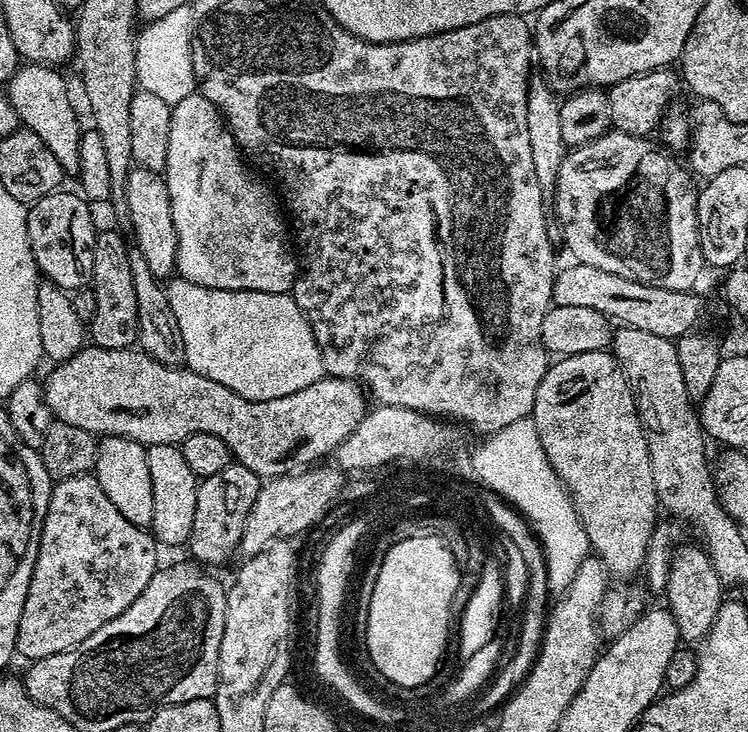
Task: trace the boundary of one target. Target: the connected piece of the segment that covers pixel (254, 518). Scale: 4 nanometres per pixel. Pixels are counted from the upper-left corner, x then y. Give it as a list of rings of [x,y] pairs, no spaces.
[[[324,462],[319,466],[309,466],[286,476],[265,479],[261,483],[258,498],[254,498],[250,514],[246,514],[246,526],[242,530],[238,549],[241,557],[258,554],[281,538],[293,538],[299,532],[314,527],[327,514],[328,507],[339,498],[340,491],[344,488],[345,476],[339,467],[329,464]]]

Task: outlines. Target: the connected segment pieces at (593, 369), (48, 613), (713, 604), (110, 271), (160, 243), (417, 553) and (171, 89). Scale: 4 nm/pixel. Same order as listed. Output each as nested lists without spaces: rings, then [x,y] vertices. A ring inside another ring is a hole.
[[[608,350],[557,359],[538,386],[530,418],[536,424],[542,450],[546,450],[552,468],[560,475],[584,523],[591,551],[604,561],[613,577],[632,576],[635,572],[637,575],[643,569],[650,538],[658,523],[658,501],[644,423],[636,409],[636,394],[628,384],[623,363]]]
[[[95,475],[71,476],[53,483],[50,506],[46,506],[46,518],[42,522],[42,534],[38,546],[38,558],[34,562],[34,574],[30,578],[30,590],[26,590],[26,606],[22,606],[22,618],[18,622],[17,653],[31,662],[50,658],[50,654],[62,654],[78,642],[86,642],[94,630],[102,630],[106,622],[118,618],[158,571],[156,564],[158,545],[148,528],[134,526],[106,498]]]
[[[687,542],[681,543],[672,554],[670,574],[663,590],[663,595],[668,596],[666,607],[678,622],[681,641],[699,642],[707,636],[716,612],[726,599],[724,592],[726,592],[725,585],[720,583],[720,575],[714,570],[707,551],[700,546],[695,548]]]
[[[100,230],[96,233],[90,286],[94,290],[94,298],[98,298],[98,310],[90,321],[90,340],[98,348],[131,348],[137,343],[138,303],[133,275],[130,274],[129,247],[129,241],[116,230]]]
[[[139,166],[131,167],[126,178],[126,199],[133,222],[130,236],[135,248],[146,258],[152,274],[159,278],[171,277],[176,272],[177,234],[174,216],[170,214],[170,190],[166,190],[163,175]]]
[[[417,534],[400,540],[389,549],[381,562],[381,568],[372,581],[372,597],[368,600],[368,622],[364,642],[369,658],[376,671],[397,687],[417,690],[431,678],[448,648],[450,637],[447,623],[450,622],[450,600],[455,587],[460,584],[461,569],[439,535]]]
[[[179,8],[166,18],[145,23],[136,36],[136,83],[145,92],[158,94],[162,102],[177,104],[197,91],[192,61],[192,9]]]

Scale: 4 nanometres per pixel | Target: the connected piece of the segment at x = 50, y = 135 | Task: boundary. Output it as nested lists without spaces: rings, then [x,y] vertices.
[[[21,63],[8,80],[6,91],[20,124],[38,134],[42,142],[46,142],[50,154],[58,158],[65,174],[76,174],[79,173],[78,146],[82,125],[76,117],[76,108],[68,97],[68,84],[56,72],[59,71],[55,67],[46,64]]]

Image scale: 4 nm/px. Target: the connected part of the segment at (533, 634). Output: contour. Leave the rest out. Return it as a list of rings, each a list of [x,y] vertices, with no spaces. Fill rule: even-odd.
[[[492,494],[488,496],[492,510],[492,524],[500,527],[503,535],[513,540],[518,549],[522,550],[522,555],[529,568],[529,584],[526,603],[524,609],[524,625],[520,628],[520,645],[516,648],[516,653],[512,656],[512,661],[504,669],[497,671],[491,677],[490,683],[479,693],[480,704],[484,708],[499,709],[504,701],[512,695],[514,689],[528,675],[528,669],[532,667],[532,661],[536,658],[536,653],[540,650],[540,642],[544,635],[546,623],[546,609],[550,604],[550,593],[548,590],[548,579],[546,578],[546,562],[544,561],[544,551],[540,548],[540,541],[537,540],[535,532],[528,527],[527,520],[509,506],[499,496]]]

